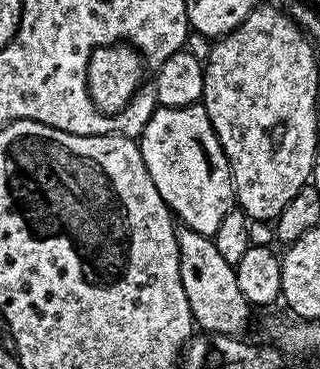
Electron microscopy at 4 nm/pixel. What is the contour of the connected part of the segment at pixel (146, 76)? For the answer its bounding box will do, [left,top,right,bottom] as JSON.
[82,37,162,121]

